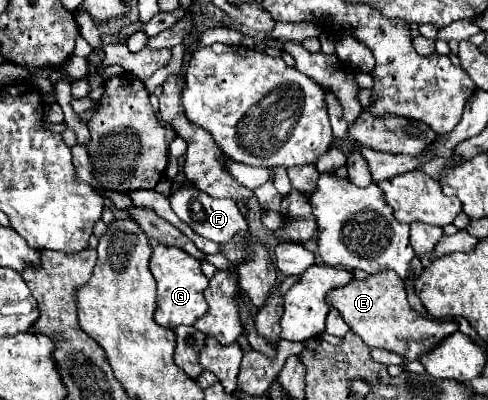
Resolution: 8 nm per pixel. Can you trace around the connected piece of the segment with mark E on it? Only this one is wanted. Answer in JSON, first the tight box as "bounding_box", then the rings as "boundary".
{"bounding_box":[327,272,459,362],"boundary":[[[395,272],[373,274],[367,280],[353,280],[343,288],[335,288],[327,294],[327,302],[337,308],[349,328],[363,338],[369,348],[383,348],[399,354],[401,358],[413,362],[423,354],[439,346],[447,336],[459,330],[459,324],[453,320],[427,320],[417,314],[409,302],[403,280]]]}

